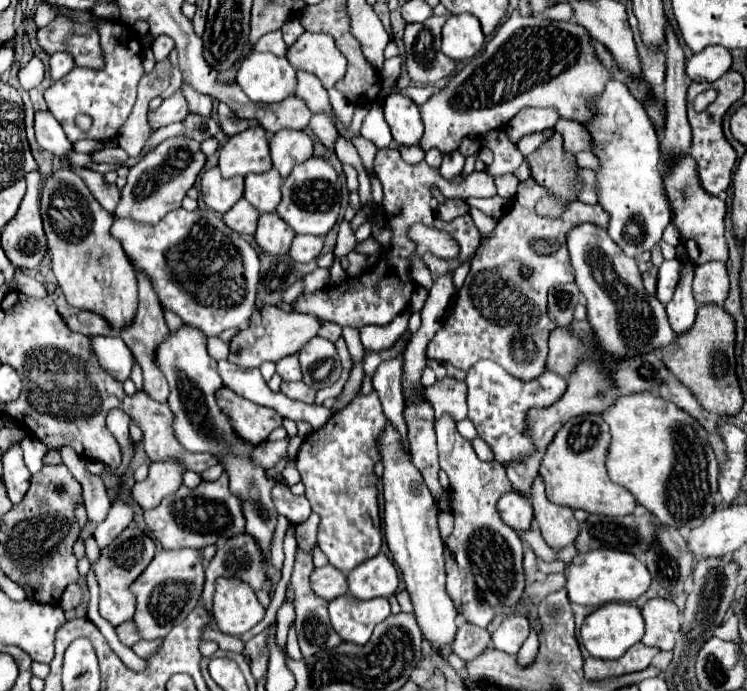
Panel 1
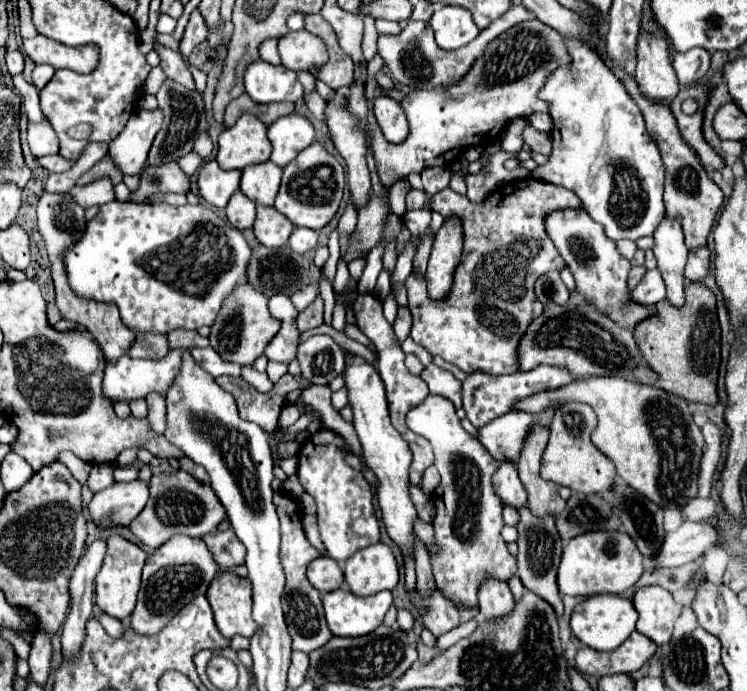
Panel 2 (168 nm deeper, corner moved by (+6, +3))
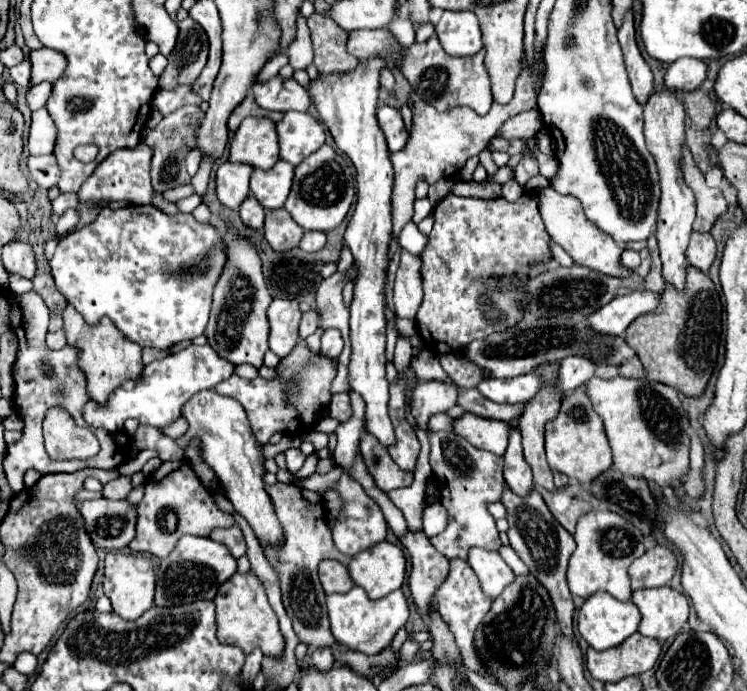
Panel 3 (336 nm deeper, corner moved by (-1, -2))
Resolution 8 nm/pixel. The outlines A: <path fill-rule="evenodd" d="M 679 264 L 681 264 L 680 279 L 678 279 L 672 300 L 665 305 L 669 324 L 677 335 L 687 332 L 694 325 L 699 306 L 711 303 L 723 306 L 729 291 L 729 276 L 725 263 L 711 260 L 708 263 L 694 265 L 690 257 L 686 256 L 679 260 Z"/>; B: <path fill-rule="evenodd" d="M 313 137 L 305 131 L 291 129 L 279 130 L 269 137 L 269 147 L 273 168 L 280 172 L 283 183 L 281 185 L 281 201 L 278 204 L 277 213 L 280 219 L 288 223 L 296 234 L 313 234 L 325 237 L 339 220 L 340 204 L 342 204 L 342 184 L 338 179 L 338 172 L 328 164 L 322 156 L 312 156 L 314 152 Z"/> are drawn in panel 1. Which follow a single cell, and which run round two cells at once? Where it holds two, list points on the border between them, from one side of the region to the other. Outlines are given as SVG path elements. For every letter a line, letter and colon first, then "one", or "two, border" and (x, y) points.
A: two, border (695, 265), (692, 277), (692, 294), (693, 299), (699, 305)
B: two, border (312, 156), (298, 163), (284, 179)

